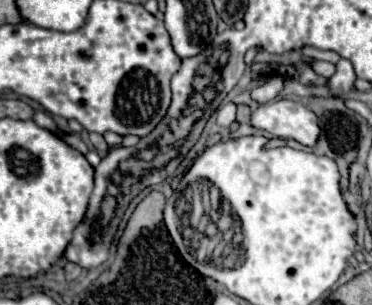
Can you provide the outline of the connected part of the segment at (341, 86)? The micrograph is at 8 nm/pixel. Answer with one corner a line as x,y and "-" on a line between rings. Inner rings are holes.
340,58
340,62
336,64
336,74
330,78
328,88
334,94
346,94
348,90
354,88
354,80
356,80
356,74
352,64
346,58

